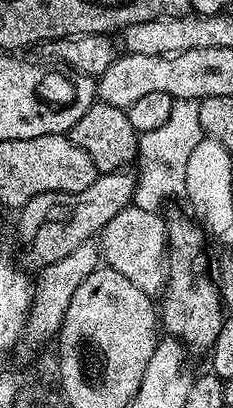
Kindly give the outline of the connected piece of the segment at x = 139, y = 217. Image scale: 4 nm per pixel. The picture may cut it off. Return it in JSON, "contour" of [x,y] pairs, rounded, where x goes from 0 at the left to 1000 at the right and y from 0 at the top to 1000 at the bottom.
{"contour":[[[554,502],[446,554],[421,578],[421,603],[442,642],[558,679],[558,691],[592,699],[609,718],[670,728],[712,701],[712,608],[721,600],[721,556],[700,525]]]}

